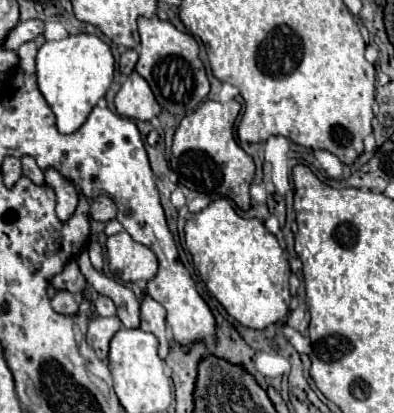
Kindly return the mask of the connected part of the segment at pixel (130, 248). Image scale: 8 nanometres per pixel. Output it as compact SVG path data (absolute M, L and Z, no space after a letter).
M126 231L108 237L106 249L110 271L122 281L148 281L158 269L154 251L142 243L136 243Z

